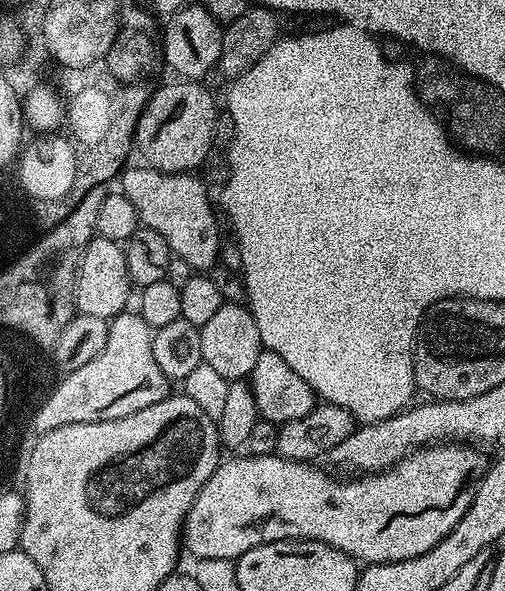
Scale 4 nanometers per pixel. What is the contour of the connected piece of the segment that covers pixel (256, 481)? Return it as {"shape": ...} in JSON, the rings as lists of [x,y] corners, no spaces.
{"shape":[[[464,443],[425,445],[423,449],[407,453],[398,464],[383,473],[356,475],[345,485],[339,485],[326,470],[315,469],[317,466],[307,461],[288,461],[279,455],[236,455],[233,461],[221,460],[214,475],[210,475],[202,491],[198,491],[184,520],[182,545],[187,552],[189,549],[193,553],[193,558],[226,559],[230,562],[235,562],[237,557],[259,545],[289,539],[321,541],[341,549],[365,566],[414,559],[442,543],[458,519],[466,515],[476,488],[484,477],[486,460],[480,453],[483,452],[479,448]]]}

